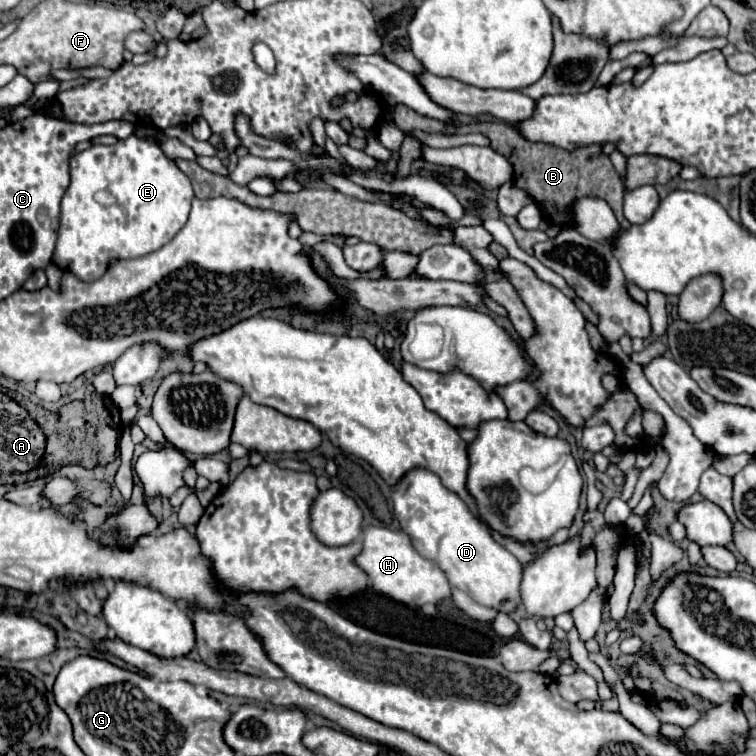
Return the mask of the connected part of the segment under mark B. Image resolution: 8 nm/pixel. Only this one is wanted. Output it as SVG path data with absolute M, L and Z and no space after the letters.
M396 105L394 109L394 123L404 131L404 143L402 143L402 159L404 161L414 161L414 159L422 159L422 149L426 147L420 139L416 139L414 135L410 135L412 131L426 131L426 133L444 133L444 135L468 135L468 133L482 133L490 139L490 147L504 155L512 167L514 167L514 175L512 175L512 183L516 187L520 187L522 191L526 191L534 203L540 205L542 209L542 217L546 219L546 223L550 223L552 227L558 229L566 229L566 227L574 227L574 201L582 199L582 197L598 197L604 199L618 223L628 229L630 223L624 219L622 215L622 201L624 201L624 185L622 185L622 177L616 173L616 169L612 167L610 159L606 155L600 153L600 145L590 145L590 147L580 147L576 151L564 151L560 147L554 145L546 145L546 143L532 143L528 139L524 139L514 125L498 121L498 119L486 119L486 121L478 121L472 125L450 125L450 123L442 123L436 119L428 119L418 115L416 111L412 111L406 105Z

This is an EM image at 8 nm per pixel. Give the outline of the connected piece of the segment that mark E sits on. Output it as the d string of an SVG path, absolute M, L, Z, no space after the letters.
M130 135L116 145L92 145L90 149L72 155L70 185L60 205L60 229L52 261L62 269L72 271L82 281L96 281L104 275L112 259L136 259L164 247L164 243L168 243L188 221L192 199L194 191L190 179L154 141Z

